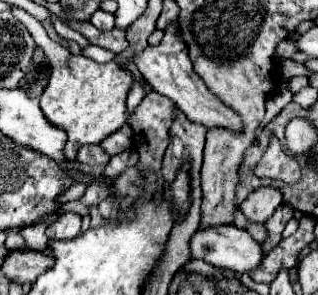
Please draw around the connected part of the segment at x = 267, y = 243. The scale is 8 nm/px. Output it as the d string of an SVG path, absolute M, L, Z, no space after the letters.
M282 204L282 206L278 206L278 210L266 220L268 236L266 236L266 240L260 244L262 250L264 250L264 256L266 256L272 248L276 248L276 246L280 244L280 240L282 240L282 230L284 230L286 222L288 222L292 216L294 216L294 210L292 210L290 206L286 206L286 204Z

